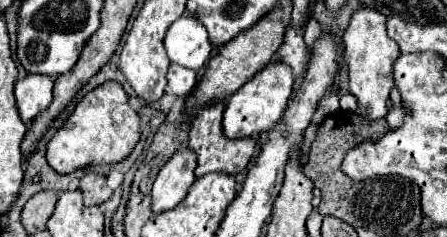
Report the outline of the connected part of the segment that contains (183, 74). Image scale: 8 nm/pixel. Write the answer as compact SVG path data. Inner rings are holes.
M170 65L168 69L168 87L174 95L190 95L192 89L196 87L196 71L180 67L180 65Z

